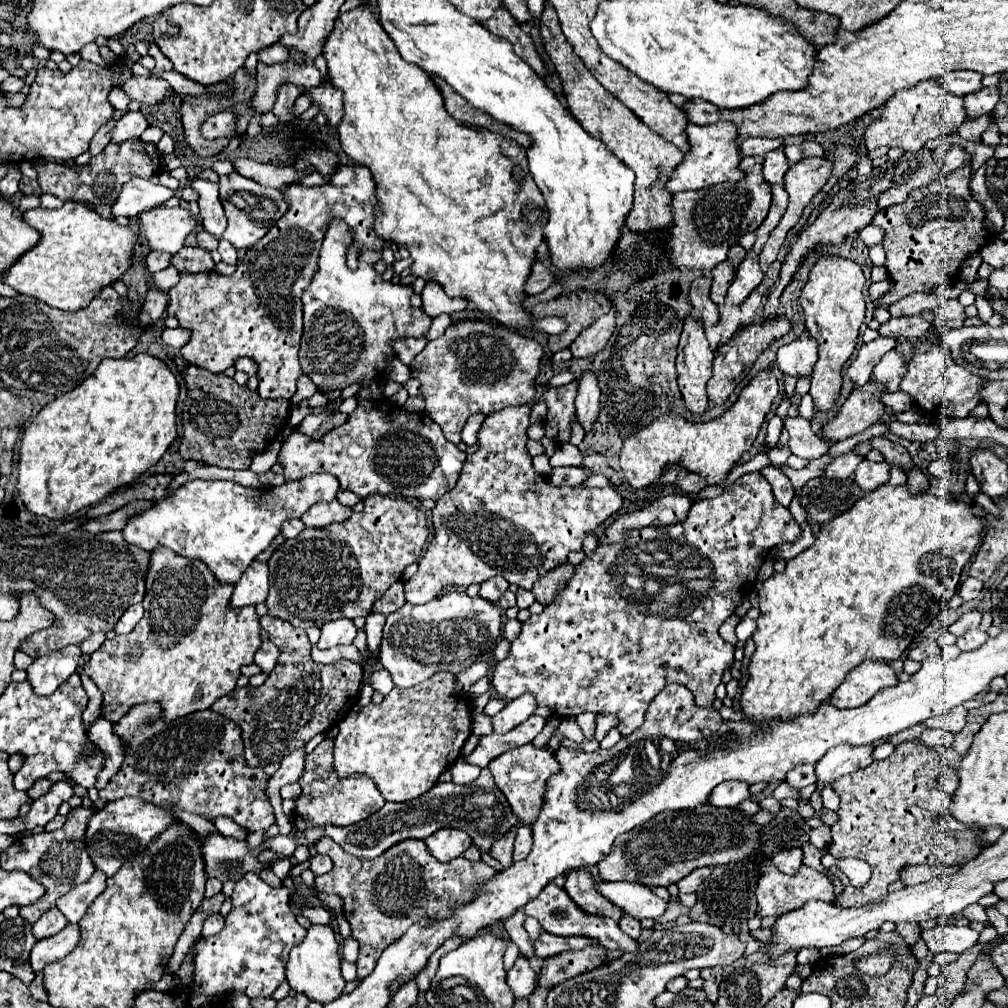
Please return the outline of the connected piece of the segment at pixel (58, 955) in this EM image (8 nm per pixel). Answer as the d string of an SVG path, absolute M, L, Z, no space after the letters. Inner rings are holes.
M68 924L56 936L40 940L32 948L32 954L30 954L32 968L36 972L42 972L46 964L62 960L68 952L72 952L76 948L76 942L80 942L80 926L78 924Z

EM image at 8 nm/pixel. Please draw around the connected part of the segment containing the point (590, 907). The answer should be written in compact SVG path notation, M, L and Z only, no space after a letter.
M576 870L576 872L568 874L564 890L572 898L572 902L578 904L580 910L584 910L588 914L596 914L596 916L604 916L604 918L612 918L612 920L620 922L624 912L620 912L620 908L612 906L604 896L600 896L594 890L594 886L596 886L596 882L592 880L592 876L588 872Z

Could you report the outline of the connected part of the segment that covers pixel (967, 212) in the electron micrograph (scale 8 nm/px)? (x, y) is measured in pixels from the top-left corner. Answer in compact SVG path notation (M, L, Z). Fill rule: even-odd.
M966 164L956 172L948 172L948 176L938 176L928 188L910 192L904 204L880 210L874 216L872 224L886 232L882 242L886 250L886 270L894 282L882 296L884 304L890 306L912 292L928 294L938 286L954 282L962 260L990 242L990 232L984 222L986 212L970 192L970 170L970 164Z

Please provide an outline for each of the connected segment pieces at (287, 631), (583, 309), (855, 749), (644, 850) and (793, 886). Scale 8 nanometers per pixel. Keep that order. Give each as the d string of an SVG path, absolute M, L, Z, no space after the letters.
M262 616L260 624L270 634L270 642L274 642L280 650L272 674L262 686L234 688L230 694L212 704L214 712L234 720L240 726L244 758L250 768L264 768L266 764L280 762L288 756L288 752L302 748L316 734L326 732L344 720L344 716L348 716L358 704L364 674L362 666L350 660L338 660L328 666L312 662L311 643L305 630L294 628L292 624L272 616Z
M576 292L570 296L560 296L556 300L548 300L546 304L536 304L532 308L532 316L558 316L564 318L568 328L562 334L548 336L548 348L556 354L562 348L568 348L582 330L586 330L592 322L604 316L612 308L612 302L604 294Z
M840 744L832 748L818 764L816 764L816 776L818 776L818 786L828 786L834 780L838 780L844 774L852 774L860 768L866 768L874 762L872 758L874 744L862 744L862 746L852 746L852 744Z
M702 804L700 808L692 808L692 812L660 812L660 816L654 816L648 824L616 838L612 852L596 864L598 876L602 880L636 880L644 886L670 886L696 868L744 862L754 856L754 852L760 854L756 848L760 846L760 830L762 826L754 824L752 816L746 816L738 808Z
M760 856L758 858L758 872L760 872L760 876L758 876L758 884L756 884L756 902L758 902L758 914L762 918L782 916L784 912L802 908L808 900L822 900L822 902L834 900L832 882L828 880L828 876L824 872L810 868L810 866L802 864L794 876L788 876L788 874L782 874L780 870L776 870L774 864L766 856Z

